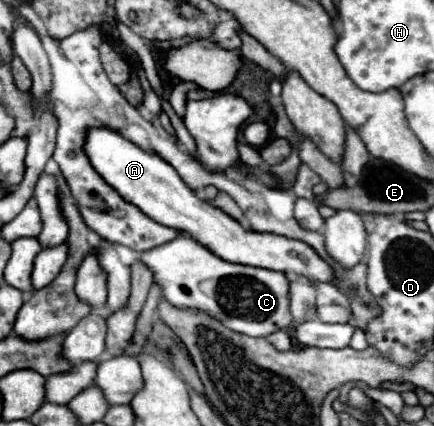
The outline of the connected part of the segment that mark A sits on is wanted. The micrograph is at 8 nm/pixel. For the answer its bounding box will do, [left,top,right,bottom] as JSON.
[84,128,334,282]

